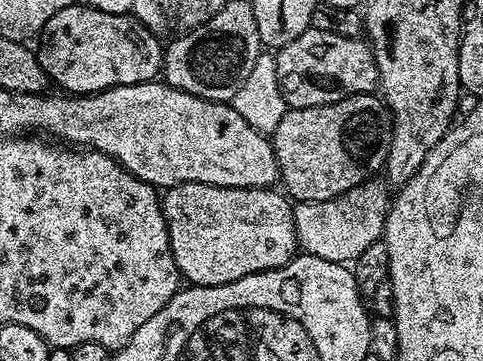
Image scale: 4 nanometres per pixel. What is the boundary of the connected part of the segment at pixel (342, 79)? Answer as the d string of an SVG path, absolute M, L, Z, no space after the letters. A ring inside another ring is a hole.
M312 28L289 45L278 47L274 60L279 87L292 110L328 106L354 94L372 93L379 85L375 57L362 37L337 36Z

